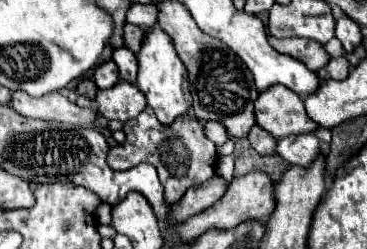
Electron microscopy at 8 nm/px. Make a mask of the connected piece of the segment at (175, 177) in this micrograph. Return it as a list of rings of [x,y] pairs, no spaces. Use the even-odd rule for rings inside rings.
[[[146,106],[136,118],[124,122],[124,134],[126,134],[126,142],[112,148],[110,150],[110,166],[114,170],[128,170],[130,166],[138,166],[138,162],[148,162],[152,166],[156,166],[160,182],[164,184],[164,194],[166,200],[170,204],[180,202],[182,194],[186,194],[186,190],[190,186],[202,184],[208,178],[212,178],[214,174],[214,166],[216,166],[216,144],[206,138],[204,134],[204,126],[190,118],[190,116],[182,116],[178,118],[178,122],[170,124],[170,126],[162,126],[156,118],[156,114]],[[164,146],[164,162],[162,162],[162,148]]]

